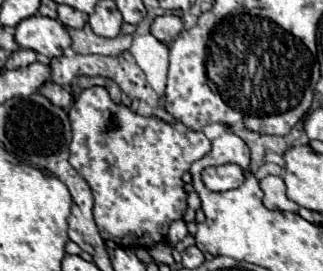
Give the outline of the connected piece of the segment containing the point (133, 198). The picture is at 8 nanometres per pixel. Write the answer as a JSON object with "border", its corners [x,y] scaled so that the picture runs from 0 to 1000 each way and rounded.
{"border":[[[322,321],[260,328],[211,424],[223,454],[217,609],[254,638],[291,712],[291,815],[310,845],[310,867],[378,911],[471,911],[483,897],[508,897],[526,823],[563,808],[576,779],[582,705],[570,697],[563,646],[601,594],[644,565],[644,506],[619,483],[520,461],[483,432],[421,424],[378,380],[353,380]]]}

